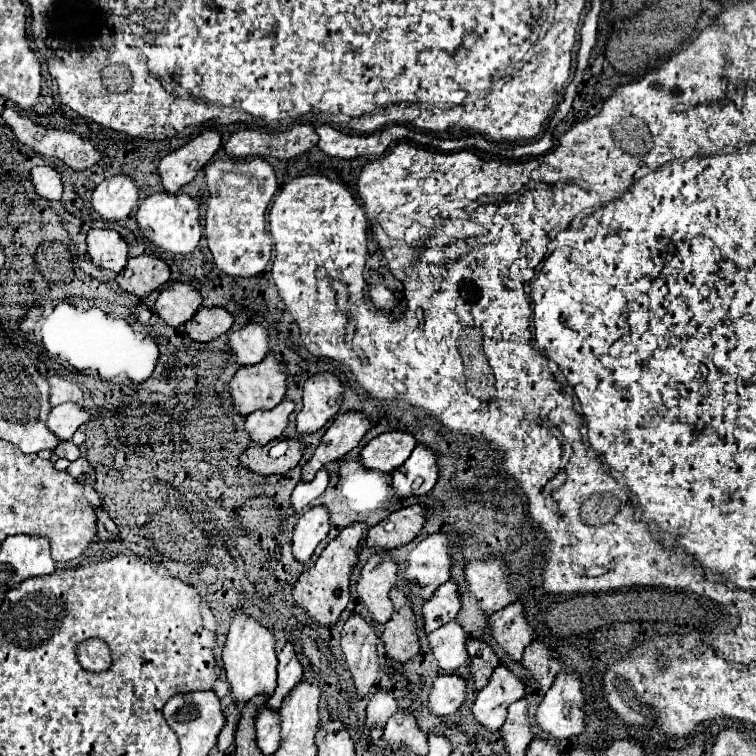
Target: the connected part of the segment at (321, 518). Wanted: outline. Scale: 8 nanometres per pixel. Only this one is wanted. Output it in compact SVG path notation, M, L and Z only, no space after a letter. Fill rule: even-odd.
M323 506L309 508L293 528L293 542L291 542L293 558L301 564L307 564L313 550L327 536L327 532L329 532L327 510Z

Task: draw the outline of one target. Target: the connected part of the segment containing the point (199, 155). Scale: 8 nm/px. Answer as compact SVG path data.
M203 132L185 146L177 148L175 152L167 154L159 166L159 178L165 192L175 194L181 186L191 182L199 170L207 166L207 162L215 156L215 152L221 146L221 134L219 132Z

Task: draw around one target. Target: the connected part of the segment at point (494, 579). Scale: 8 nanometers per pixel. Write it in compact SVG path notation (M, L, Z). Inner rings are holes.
M503 558L475 560L465 566L463 578L485 616L491 616L517 600L515 592L505 580L507 570L503 568Z

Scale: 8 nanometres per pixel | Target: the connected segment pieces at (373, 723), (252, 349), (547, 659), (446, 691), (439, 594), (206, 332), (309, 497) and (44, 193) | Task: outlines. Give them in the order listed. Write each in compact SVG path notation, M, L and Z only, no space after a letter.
M381 690L381 692L377 692L377 694L371 698L371 702L369 702L367 708L365 708L365 714L367 714L365 726L371 730L373 740L379 740L379 738L381 738L387 720L389 720L395 712L397 712L397 704L395 704L395 700L393 700L393 696L391 696L389 692Z
M249 324L237 332L229 332L227 346L229 346L229 352L237 364L251 366L251 364L257 364L265 358L267 350L269 350L267 336L269 334L263 326Z
M533 642L525 648L521 666L537 682L539 696L543 696L551 688L551 684L559 672L559 664L549 656L549 648L543 646L541 642Z
M455 674L437 676L429 690L429 712L433 716L449 716L457 712L465 698L465 680Z
M453 580L441 584L437 588L437 592L433 592L433 596L423 604L423 628L425 632L433 632L437 630L439 626L451 622L457 612L461 608L461 602L459 602L459 596L457 596L457 584Z
M201 308L187 324L185 332L195 342L209 342L221 334L225 334L233 324L231 314L223 308Z
M321 470L319 474L315 474L315 478L311 482L299 482L295 486L295 490L291 492L291 508L295 514L299 514L303 508L307 508L313 500L317 500L323 490L327 488L329 484L329 474L327 470Z
M35 166L29 172L29 178L31 178L31 184L33 184L35 194L39 198L45 198L45 200L59 200L61 198L61 194L63 194L61 178L51 166Z

